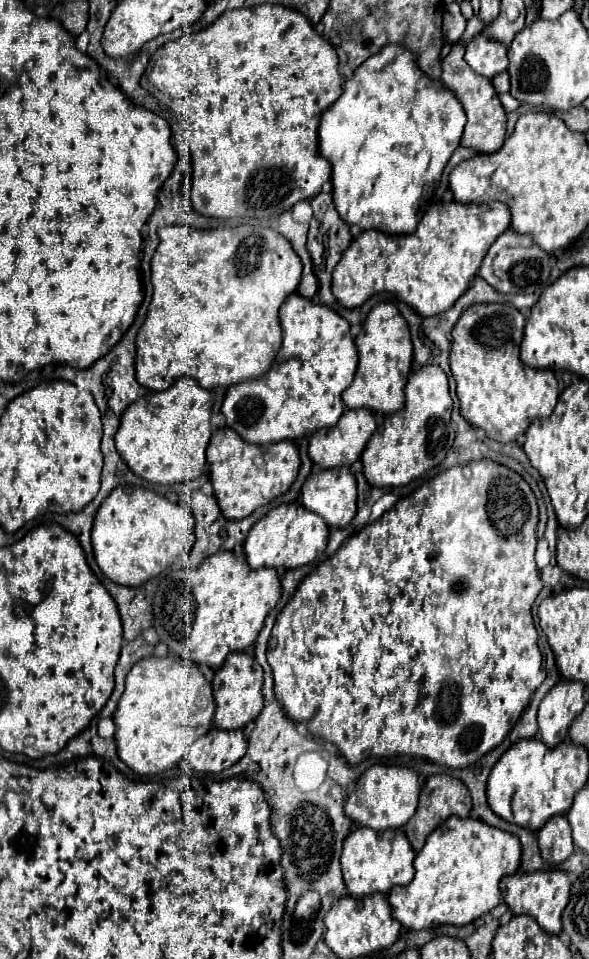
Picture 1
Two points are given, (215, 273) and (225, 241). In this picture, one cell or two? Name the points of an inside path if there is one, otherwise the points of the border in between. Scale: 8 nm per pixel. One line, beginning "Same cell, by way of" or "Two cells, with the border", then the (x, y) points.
Same cell, by way of (219, 257)

